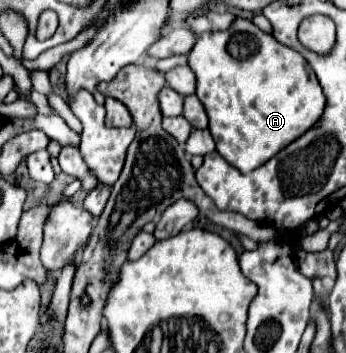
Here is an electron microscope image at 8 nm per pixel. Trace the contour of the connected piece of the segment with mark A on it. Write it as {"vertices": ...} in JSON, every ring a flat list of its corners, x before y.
{"vertices":[[239,18,225,32,201,34,189,52,189,66,197,76,197,96,207,110,209,130,217,144,217,152,243,174,263,166,281,148,297,140,297,136,303,136,317,124,325,110,325,94,307,60,295,50,279,44,271,34,261,32,251,20]]}

